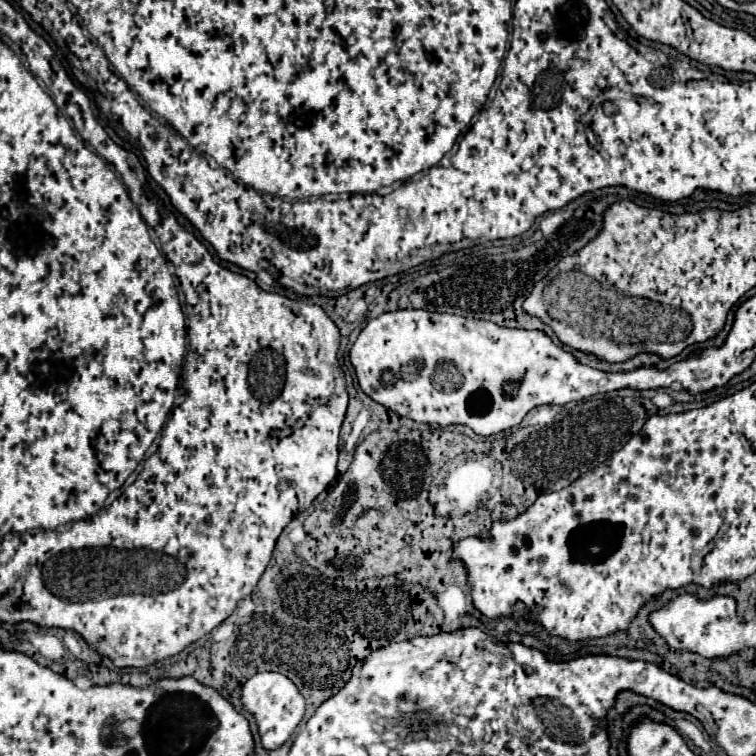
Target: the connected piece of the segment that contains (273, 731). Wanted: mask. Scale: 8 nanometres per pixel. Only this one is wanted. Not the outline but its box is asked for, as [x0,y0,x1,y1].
[241,670,305,750]

